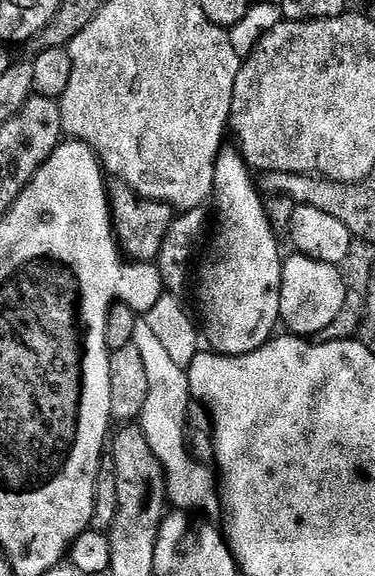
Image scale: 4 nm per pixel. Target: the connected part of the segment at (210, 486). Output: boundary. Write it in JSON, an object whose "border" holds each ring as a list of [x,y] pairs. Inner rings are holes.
{"border":[[[139,321],[135,325],[135,337],[132,344],[138,347],[140,356],[143,357],[148,380],[147,401],[143,405],[139,426],[141,432],[145,434],[147,445],[151,447],[151,453],[165,470],[165,493],[168,502],[178,512],[206,511],[207,514],[213,515],[217,511],[218,514],[218,480],[206,464],[198,463],[189,454],[185,441],[185,418],[191,402],[187,371],[171,361],[170,356],[163,349],[162,342],[155,337],[145,321]]]}

